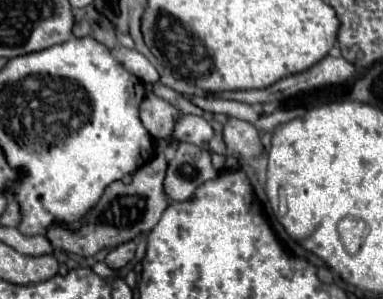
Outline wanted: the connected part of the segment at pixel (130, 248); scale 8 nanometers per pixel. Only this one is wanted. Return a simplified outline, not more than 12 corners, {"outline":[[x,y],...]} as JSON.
{"outline":[[135,241],[111,249],[105,263],[121,269],[135,257]]}

